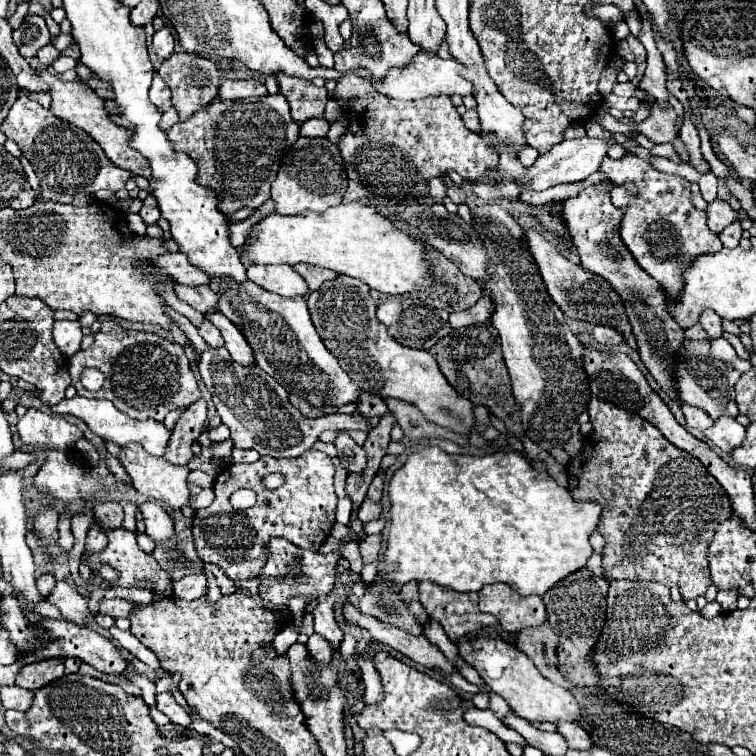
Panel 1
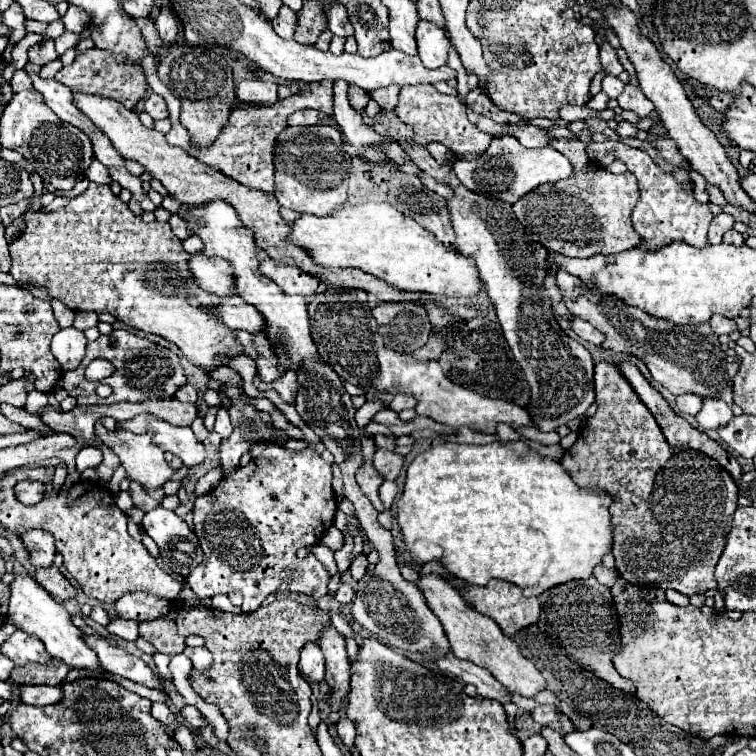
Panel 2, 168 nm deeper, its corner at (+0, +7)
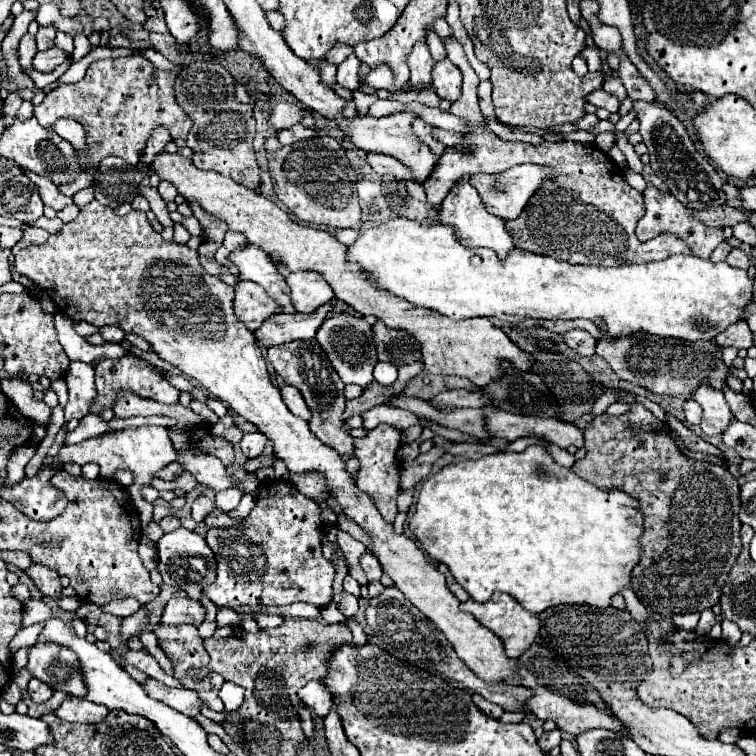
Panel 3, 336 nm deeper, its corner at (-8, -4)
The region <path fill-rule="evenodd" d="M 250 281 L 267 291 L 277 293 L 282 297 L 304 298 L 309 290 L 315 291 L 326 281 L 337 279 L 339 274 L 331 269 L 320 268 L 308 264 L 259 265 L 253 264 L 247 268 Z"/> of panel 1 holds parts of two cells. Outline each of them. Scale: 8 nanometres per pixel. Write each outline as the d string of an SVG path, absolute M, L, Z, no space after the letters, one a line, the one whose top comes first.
M252 263L247 268L247 276L256 285L282 297L301 296L304 298L304 295L309 291L308 283L290 265L259 265Z
M308 264L293 265L294 271L303 277L304 281L308 283L309 290L315 291L320 289L320 286L326 281L337 279L339 274L331 269L320 268Z

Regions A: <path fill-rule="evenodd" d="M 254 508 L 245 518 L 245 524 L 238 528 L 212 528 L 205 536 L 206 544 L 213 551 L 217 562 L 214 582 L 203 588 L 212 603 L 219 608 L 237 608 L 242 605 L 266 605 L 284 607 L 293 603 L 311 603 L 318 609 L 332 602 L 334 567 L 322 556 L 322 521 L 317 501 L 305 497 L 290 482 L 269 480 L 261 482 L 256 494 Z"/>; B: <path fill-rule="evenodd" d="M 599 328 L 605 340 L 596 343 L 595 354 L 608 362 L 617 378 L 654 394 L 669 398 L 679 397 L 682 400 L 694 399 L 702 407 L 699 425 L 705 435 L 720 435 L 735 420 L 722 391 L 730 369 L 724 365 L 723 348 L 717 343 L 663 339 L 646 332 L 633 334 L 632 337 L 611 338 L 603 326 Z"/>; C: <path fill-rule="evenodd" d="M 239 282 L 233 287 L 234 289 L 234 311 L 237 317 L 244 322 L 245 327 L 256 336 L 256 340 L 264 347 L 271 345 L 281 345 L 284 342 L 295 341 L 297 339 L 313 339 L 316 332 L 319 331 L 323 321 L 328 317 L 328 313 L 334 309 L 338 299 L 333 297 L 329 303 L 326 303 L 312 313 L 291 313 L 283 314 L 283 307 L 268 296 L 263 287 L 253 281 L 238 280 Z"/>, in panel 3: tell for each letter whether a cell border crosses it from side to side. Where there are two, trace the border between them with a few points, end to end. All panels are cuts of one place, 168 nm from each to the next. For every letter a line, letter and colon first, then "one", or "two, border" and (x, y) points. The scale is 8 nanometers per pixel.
A: one
B: two, border (721, 390), (711, 384), (700, 383), (692, 391), (691, 397)
C: two, border (281, 313), (273, 314), (253, 334)

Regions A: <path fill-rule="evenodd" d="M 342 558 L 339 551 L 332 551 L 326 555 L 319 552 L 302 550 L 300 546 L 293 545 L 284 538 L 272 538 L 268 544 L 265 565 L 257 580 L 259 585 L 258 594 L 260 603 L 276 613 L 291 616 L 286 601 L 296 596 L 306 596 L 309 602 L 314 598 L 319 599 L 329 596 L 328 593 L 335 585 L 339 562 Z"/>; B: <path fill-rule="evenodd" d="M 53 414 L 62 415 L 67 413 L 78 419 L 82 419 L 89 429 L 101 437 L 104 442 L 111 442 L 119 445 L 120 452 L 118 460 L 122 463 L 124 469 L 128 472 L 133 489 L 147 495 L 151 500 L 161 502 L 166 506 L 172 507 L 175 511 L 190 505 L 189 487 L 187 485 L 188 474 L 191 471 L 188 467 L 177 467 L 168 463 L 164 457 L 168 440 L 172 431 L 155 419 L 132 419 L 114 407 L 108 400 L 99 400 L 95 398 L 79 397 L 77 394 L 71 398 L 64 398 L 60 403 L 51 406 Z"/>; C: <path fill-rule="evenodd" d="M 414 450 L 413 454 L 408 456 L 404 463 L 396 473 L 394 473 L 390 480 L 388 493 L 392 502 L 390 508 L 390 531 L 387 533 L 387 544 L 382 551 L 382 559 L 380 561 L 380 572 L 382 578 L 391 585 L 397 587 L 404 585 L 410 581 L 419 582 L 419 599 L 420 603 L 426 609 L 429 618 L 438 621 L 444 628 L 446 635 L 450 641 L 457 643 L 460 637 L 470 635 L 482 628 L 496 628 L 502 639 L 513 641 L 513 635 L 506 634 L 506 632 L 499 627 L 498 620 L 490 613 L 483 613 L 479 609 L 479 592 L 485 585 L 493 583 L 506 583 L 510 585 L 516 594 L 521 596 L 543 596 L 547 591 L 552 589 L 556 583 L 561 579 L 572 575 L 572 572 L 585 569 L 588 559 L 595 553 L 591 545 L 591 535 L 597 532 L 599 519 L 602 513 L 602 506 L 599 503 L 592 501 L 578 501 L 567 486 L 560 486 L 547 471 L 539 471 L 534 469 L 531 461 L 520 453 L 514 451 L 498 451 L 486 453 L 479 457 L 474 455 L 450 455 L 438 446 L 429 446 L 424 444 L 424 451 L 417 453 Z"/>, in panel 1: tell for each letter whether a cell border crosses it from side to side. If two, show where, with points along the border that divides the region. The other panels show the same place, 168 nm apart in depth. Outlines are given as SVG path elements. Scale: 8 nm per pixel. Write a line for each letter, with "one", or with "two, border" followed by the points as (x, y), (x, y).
A: one
B: two, border (121, 448), (126, 443), (135, 441), (149, 454), (161, 456)
C: two, border (419, 582), (426, 579), (443, 586), (449, 586), (458, 591), (478, 592)

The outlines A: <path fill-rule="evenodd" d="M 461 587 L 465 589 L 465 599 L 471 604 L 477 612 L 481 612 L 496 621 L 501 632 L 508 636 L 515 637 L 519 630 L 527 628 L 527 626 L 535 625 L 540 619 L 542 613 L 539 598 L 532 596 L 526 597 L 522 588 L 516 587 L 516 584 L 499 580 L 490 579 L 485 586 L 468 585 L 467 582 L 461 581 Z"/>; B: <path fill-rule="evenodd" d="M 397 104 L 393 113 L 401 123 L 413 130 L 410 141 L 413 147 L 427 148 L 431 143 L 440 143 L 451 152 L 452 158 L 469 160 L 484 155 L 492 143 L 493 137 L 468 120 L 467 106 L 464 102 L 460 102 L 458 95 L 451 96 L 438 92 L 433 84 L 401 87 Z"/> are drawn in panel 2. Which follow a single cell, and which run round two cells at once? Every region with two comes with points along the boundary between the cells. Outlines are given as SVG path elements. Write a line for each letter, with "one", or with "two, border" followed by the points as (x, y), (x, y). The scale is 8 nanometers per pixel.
A: one
B: one

